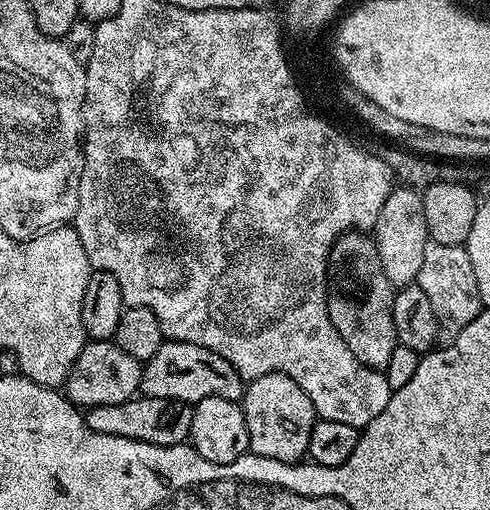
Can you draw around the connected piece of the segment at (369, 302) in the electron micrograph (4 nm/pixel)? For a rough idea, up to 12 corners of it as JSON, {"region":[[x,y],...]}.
{"region":[[372,234],[329,254],[329,316],[363,365],[397,348],[395,288]]}

